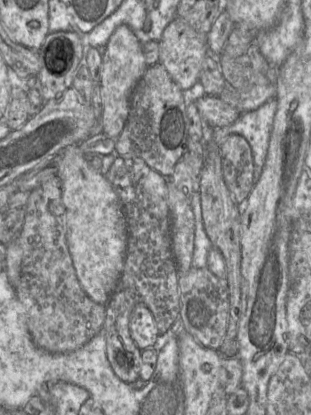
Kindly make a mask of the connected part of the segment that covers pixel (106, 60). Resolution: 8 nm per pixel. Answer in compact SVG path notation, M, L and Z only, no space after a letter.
M125 24L118 26L107 45L102 49L102 77L100 82L103 101L103 112L100 118L101 130L115 140L127 121L132 93L147 68L142 44L130 27Z

